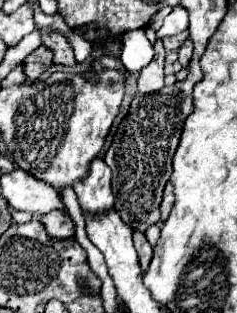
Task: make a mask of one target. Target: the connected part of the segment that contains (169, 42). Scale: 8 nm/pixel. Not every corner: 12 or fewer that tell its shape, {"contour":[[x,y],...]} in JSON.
{"contour":[[181,32],[177,36],[165,38],[165,50],[179,50],[189,32]]}

